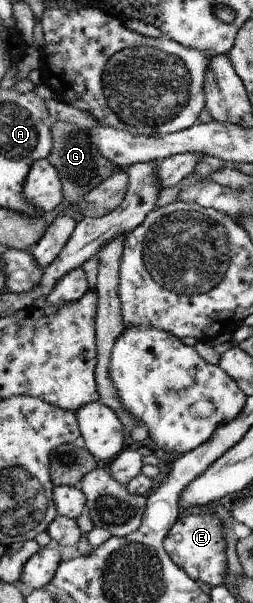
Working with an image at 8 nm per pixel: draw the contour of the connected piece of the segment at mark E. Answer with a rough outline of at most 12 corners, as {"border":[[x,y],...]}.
{"border":[[181,513],[163,546],[194,581],[227,585],[224,525]]}

